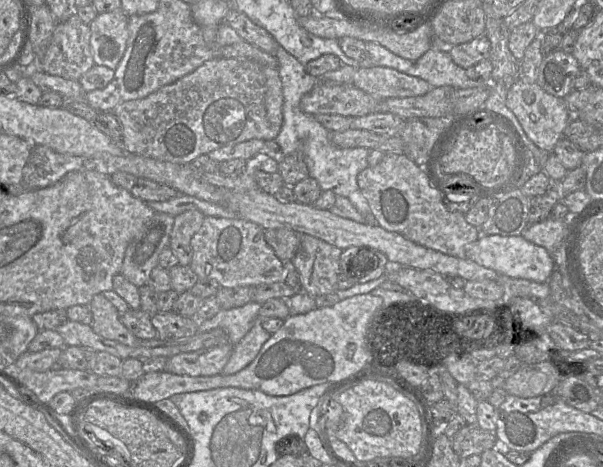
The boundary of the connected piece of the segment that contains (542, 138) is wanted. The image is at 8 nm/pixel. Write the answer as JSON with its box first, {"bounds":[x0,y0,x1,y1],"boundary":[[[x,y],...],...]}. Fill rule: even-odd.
{"bounds":[504,80,572,153],"boundary":[[[517,80],[504,95],[505,105],[513,112],[527,137],[540,149],[553,153],[564,130],[572,119],[564,98],[547,93],[537,83]]]}

